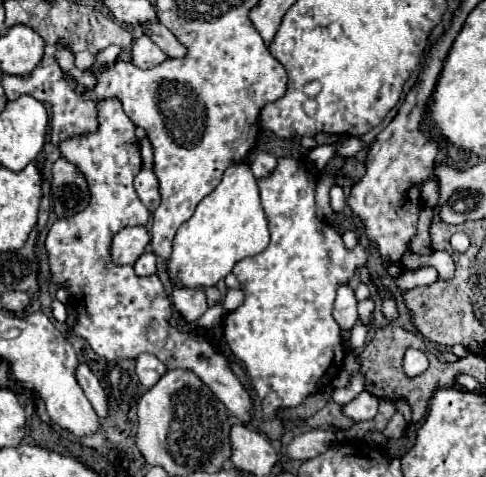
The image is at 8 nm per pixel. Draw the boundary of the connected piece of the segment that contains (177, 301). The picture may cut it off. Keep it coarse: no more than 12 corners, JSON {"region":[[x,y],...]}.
{"region":[[174,286],[172,304],[186,322],[208,310],[202,288]]}

